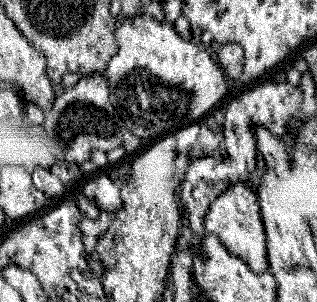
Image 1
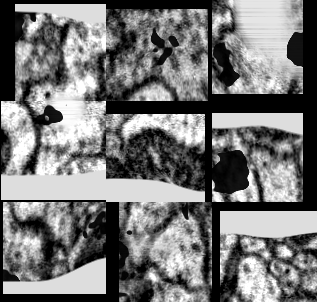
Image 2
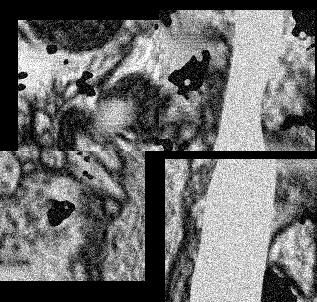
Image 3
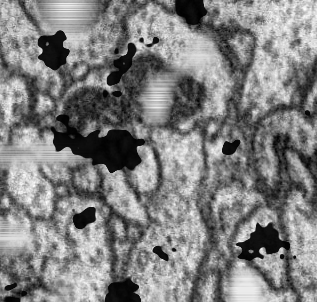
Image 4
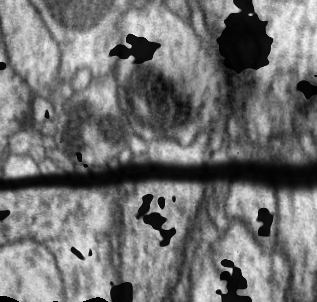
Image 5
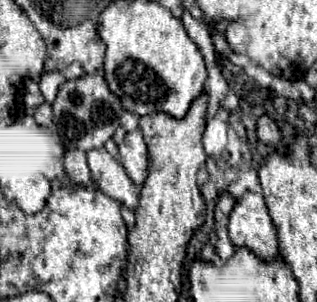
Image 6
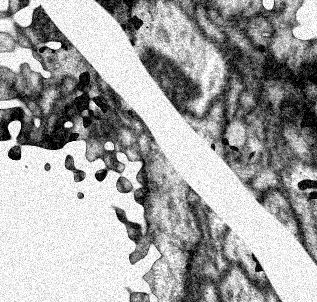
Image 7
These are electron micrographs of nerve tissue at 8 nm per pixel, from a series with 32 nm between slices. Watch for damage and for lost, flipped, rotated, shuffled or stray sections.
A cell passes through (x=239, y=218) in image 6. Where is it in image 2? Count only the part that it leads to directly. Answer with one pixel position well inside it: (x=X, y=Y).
(x=178, y=246)

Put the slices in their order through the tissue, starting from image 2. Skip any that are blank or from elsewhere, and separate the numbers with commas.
2, 1, 4, 3, 5, 7, 6

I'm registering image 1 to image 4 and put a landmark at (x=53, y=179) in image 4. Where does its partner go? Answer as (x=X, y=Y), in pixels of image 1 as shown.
(x=45, y=193)

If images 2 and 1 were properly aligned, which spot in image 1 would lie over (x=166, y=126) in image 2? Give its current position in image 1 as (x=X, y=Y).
(x=154, y=62)

